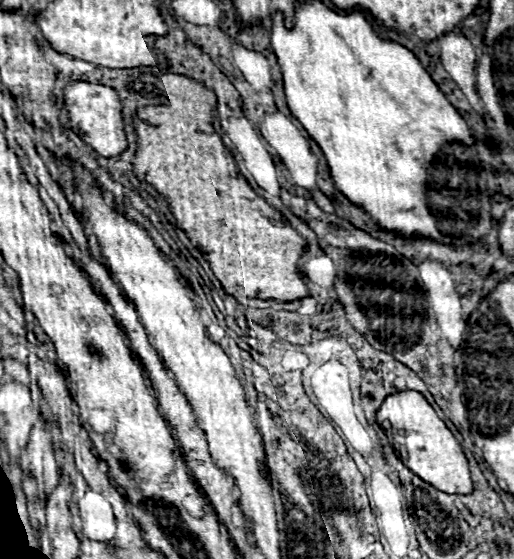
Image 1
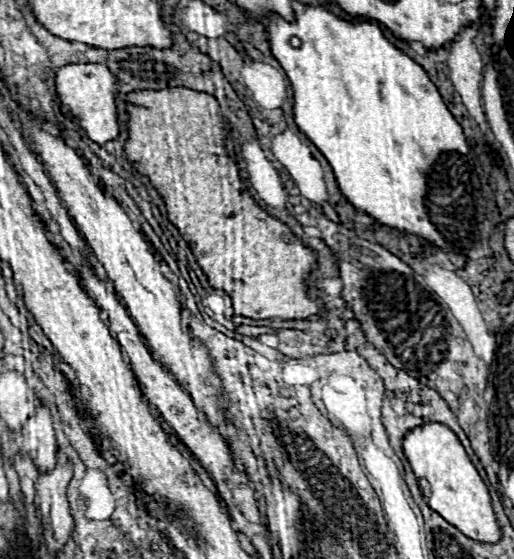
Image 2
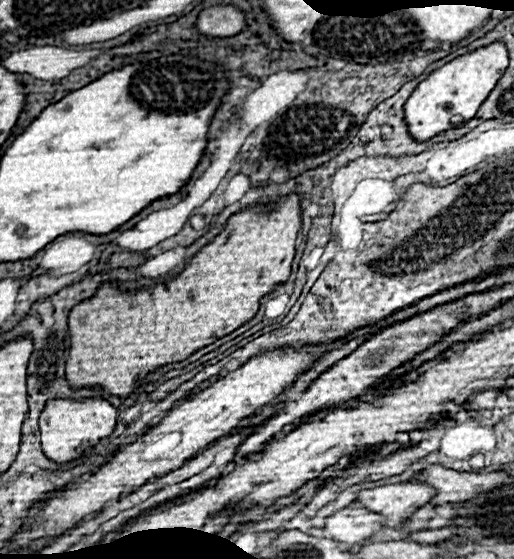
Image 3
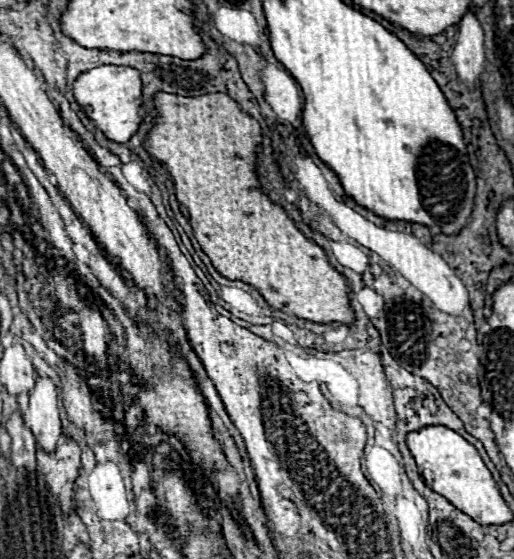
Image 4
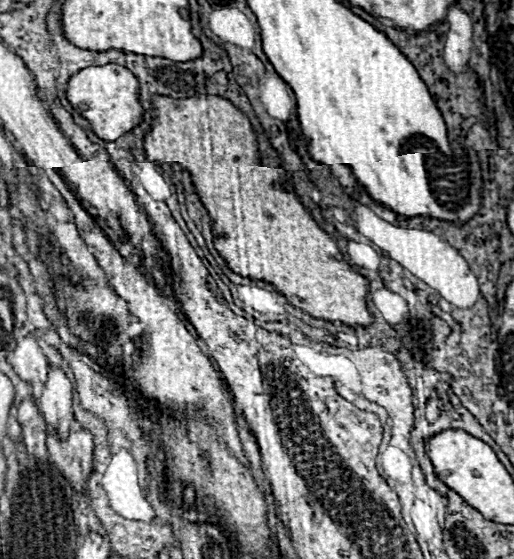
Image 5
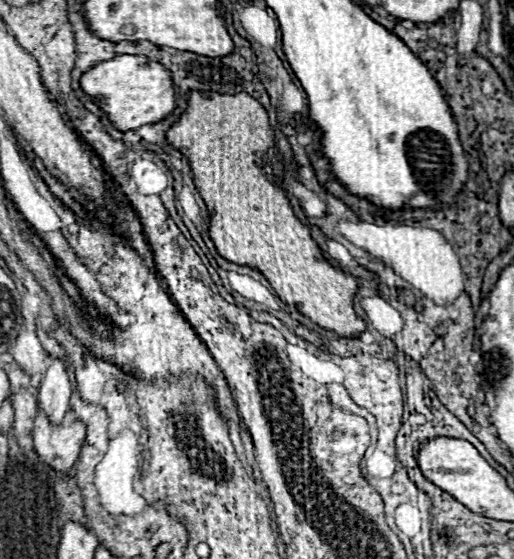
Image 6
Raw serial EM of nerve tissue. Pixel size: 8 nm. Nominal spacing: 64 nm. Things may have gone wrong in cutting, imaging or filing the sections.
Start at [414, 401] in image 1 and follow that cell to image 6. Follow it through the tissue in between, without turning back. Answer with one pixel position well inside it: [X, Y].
[451, 462]

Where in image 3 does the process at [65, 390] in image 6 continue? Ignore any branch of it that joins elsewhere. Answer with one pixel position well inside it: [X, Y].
[397, 501]

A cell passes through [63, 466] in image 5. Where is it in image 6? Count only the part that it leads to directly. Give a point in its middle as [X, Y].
[61, 444]

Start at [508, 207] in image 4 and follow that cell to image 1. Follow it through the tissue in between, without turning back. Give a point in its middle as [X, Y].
[513, 228]

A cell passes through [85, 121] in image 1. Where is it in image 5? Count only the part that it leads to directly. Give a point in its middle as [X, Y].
[109, 96]

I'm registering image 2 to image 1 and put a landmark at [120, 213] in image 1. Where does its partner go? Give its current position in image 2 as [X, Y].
[107, 205]

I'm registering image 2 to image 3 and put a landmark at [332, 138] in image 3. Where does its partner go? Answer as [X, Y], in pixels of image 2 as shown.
[406, 347]

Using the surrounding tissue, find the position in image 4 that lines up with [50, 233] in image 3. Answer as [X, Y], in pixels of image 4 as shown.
[297, 71]

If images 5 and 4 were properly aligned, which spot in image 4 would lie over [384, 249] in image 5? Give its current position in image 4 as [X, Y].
[372, 249]

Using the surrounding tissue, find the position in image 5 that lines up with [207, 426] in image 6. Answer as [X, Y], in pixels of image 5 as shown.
[212, 430]

